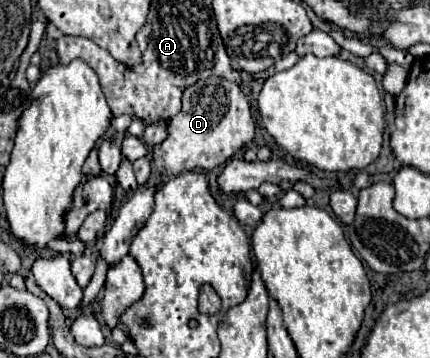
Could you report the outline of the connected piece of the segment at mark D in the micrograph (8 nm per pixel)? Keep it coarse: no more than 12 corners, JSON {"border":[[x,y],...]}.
{"border":[[226,79],[184,89],[154,165],[208,171],[252,139],[242,89]]}

